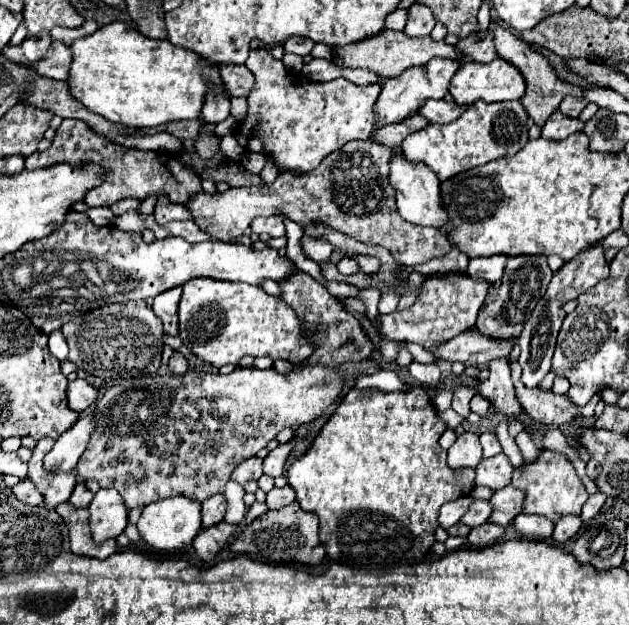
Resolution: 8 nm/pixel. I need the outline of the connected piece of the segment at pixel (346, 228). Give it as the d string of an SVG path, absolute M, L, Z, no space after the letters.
M349 141L339 151L333 151L331 155L327 155L321 161L321 165L309 173L297 175L297 173L281 171L271 185L262 188L237 187L237 189L229 189L227 193L217 193L217 195L199 193L195 199L191 199L191 203L185 203L185 205L191 209L191 213L195 213L195 223L199 225L199 229L211 233L219 241L233 241L235 237L241 237L245 233L245 229L249 227L251 219L255 219L259 215L267 217L267 215L283 213L299 225L323 221L329 227L343 231L349 237L359 239L365 245L381 245L381 247L389 249L391 255L395 257L395 261L401 265L421 265L433 257L447 255L453 245L449 243L449 239L445 237L445 233L441 229L407 223L399 215L399 211L395 207L395 191L391 191L391 187L387 183L387 155L389 153L391 153L389 147L379 147L377 143L371 143L371 141Z

